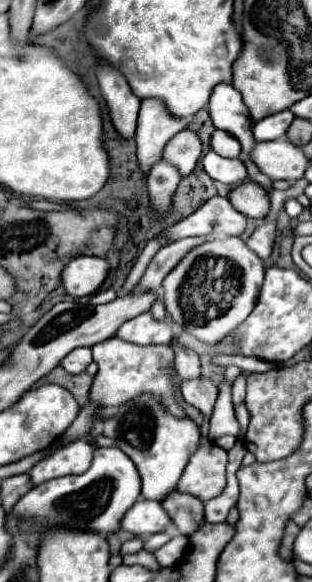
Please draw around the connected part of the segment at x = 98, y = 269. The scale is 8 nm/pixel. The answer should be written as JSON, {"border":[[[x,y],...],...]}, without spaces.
{"border":[[[75,257],[61,271],[61,285],[71,297],[93,295],[107,277],[109,263],[101,257]]]}

